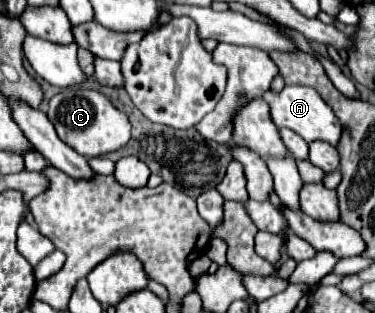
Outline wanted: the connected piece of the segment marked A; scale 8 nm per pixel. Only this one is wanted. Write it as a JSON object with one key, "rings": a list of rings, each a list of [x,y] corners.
{"rings":[[[285,85],[285,89],[275,95],[267,91],[263,99],[271,107],[271,117],[277,127],[287,127],[293,129],[297,135],[301,135],[307,143],[311,141],[327,141],[329,145],[337,147],[339,137],[343,133],[343,127],[339,125],[339,119],[335,119],[333,109],[319,97],[319,93],[311,87],[301,87],[301,85]]]}

